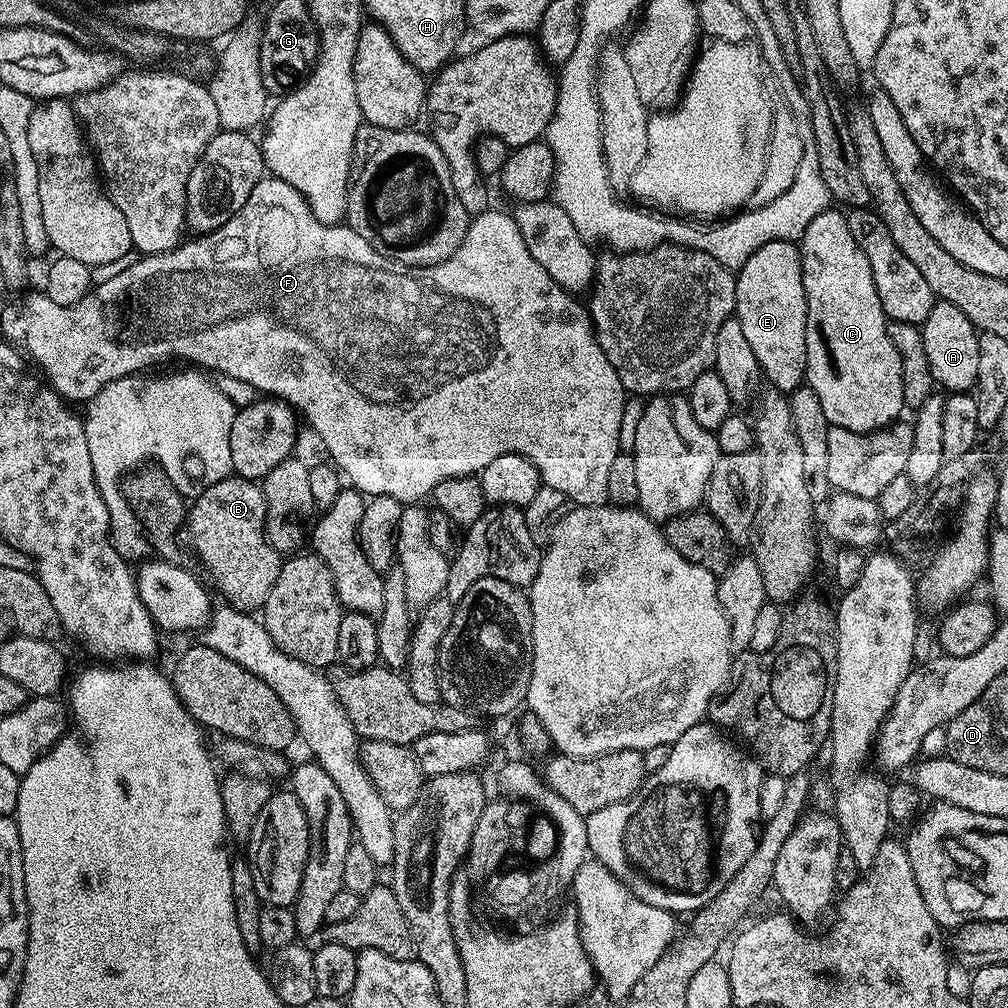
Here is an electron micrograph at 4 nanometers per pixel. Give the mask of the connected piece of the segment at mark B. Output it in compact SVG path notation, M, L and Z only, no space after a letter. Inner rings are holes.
M235 474L222 482L214 482L214 486L191 501L186 512L186 540L188 536L201 566L212 575L217 590L228 599L225 601L239 612L255 613L263 609L266 598L270 598L270 590L274 590L274 582L278 582L282 556L264 535L265 518L266 498L263 487L255 480L247 480Z

